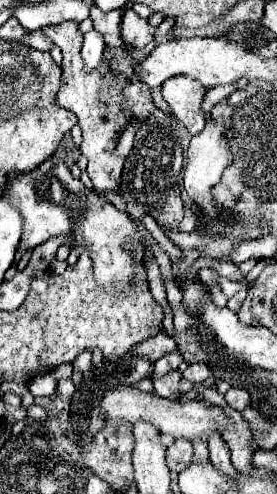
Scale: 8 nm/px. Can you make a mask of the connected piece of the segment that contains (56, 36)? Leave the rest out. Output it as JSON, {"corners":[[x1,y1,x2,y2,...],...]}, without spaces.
{"corners":[[63,22,57,26,47,26,43,28,43,34,53,40,63,52,65,64,61,66,63,76,61,76,61,88,57,94,57,104,65,110,71,110,77,114,79,128,83,130,83,142,81,142,81,154,87,158,87,174,93,182,93,188,99,196,109,198,111,194,119,196,119,178,121,170,125,164,125,158,115,154,115,146,119,140,119,134,127,126,131,112,125,110,123,106,123,88,113,76,101,76,99,72,89,72,83,64,81,58,81,44,83,44,83,34,79,30,77,22]]}

